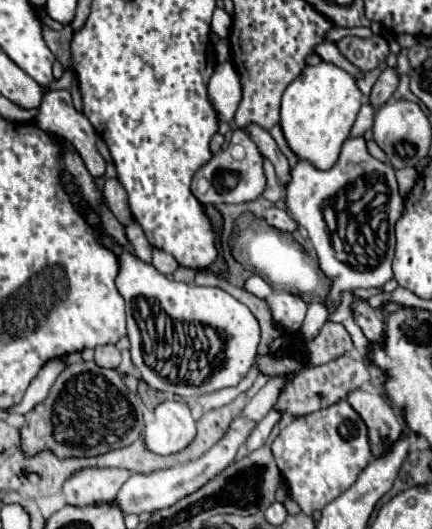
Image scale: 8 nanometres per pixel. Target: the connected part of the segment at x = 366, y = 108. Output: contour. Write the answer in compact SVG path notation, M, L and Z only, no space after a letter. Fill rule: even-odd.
M363 103L355 121L355 133L365 133L367 129L371 129L373 119L375 119L375 109L369 103Z

